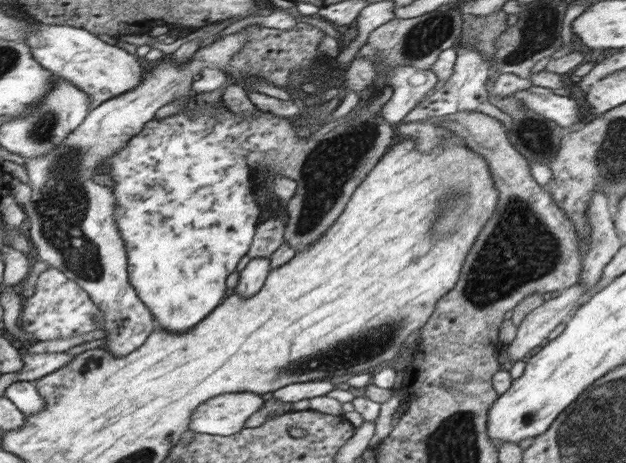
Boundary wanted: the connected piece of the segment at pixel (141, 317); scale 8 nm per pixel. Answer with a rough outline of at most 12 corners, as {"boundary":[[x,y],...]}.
{"boundary":[[246,30],[148,65],[63,144],[24,157],[37,260],[104,312],[116,358],[157,327],[128,279],[113,187],[92,178]]}

